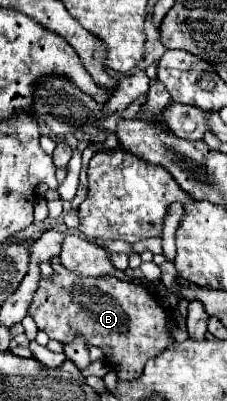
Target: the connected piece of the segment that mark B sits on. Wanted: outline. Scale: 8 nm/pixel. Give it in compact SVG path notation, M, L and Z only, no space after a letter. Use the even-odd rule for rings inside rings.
M52 257L50 265L54 267L54 275L50 279L40 277L40 285L34 293L34 299L28 307L28 315L34 319L38 331L44 331L50 339L56 339L60 343L72 341L76 333L84 335L88 339L88 345L96 345L104 351L104 355L110 359L112 365L118 365L118 377L124 381L134 381L142 375L142 369L148 359L154 359L158 353L162 353L168 345L174 343L168 331L168 311L160 307L156 297L148 293L146 287L120 281L116 277L80 277L78 273L72 273Z

